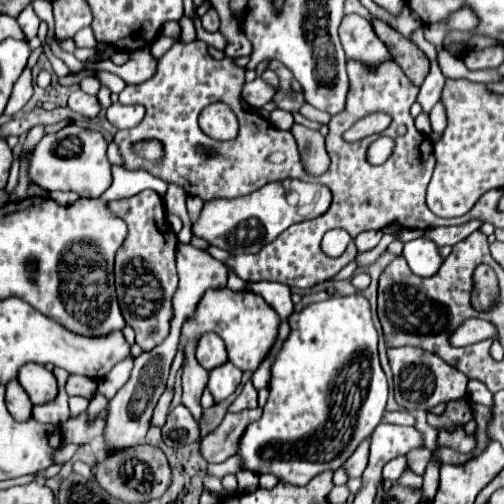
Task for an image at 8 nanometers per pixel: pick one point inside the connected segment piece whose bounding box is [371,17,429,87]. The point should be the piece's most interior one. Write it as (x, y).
(411, 59)

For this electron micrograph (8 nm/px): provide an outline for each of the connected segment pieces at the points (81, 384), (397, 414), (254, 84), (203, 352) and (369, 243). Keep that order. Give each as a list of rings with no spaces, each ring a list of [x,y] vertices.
[[[71,375],[67,379],[65,385],[69,395],[77,395],[77,397],[85,397],[85,399],[93,399],[97,393],[97,381],[93,381],[91,377],[81,377],[81,375]]]
[[[393,411],[393,413],[385,413],[385,421],[387,423],[399,423],[399,425],[415,425],[415,417],[407,411]]]
[[[257,79],[257,81],[246,82],[245,89],[243,89],[243,99],[245,103],[249,103],[251,107],[261,109],[261,105],[269,103],[275,95],[275,89],[269,87],[265,81]]]
[[[203,333],[201,339],[197,341],[195,357],[197,357],[199,365],[205,367],[207,371],[211,371],[217,365],[223,365],[227,361],[227,351],[225,351],[223,339],[215,333]]]
[[[365,231],[365,233],[361,233],[361,235],[355,239],[355,243],[357,243],[357,251],[363,253],[363,251],[373,249],[373,247],[381,241],[381,237],[383,237],[381,231]]]

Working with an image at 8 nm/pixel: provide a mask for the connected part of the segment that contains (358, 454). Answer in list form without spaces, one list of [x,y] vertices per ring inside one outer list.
[[[365,439],[355,453],[345,461],[345,469],[349,471],[349,477],[361,477],[365,467],[367,467],[367,457],[369,457],[369,439]]]

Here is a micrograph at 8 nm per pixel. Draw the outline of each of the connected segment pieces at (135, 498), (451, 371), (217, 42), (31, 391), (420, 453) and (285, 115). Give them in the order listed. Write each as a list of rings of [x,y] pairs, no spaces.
[[[135,445],[133,449],[119,449],[117,453],[105,455],[103,461],[97,461],[93,467],[95,481],[113,497],[127,503],[143,503],[161,497],[171,483],[171,467],[165,453],[153,445]]]
[[[405,345],[405,347],[387,349],[387,355],[389,355],[391,371],[393,371],[395,401],[399,407],[403,407],[407,411],[415,411],[415,409],[427,411],[439,403],[449,403],[453,399],[461,399],[467,395],[469,379],[459,369],[441,361],[441,357],[437,357],[435,353]]]
[[[194,5],[193,22],[196,28],[197,38],[204,41],[209,46],[213,46],[218,50],[224,50],[227,45],[226,39],[219,31],[215,33],[209,33],[203,29],[201,17],[198,16],[197,9],[198,7]]]
[[[37,363],[23,365],[17,373],[17,381],[27,391],[33,405],[43,405],[57,397],[55,375],[43,365],[37,365]]]
[[[423,447],[423,449],[411,449],[407,455],[407,465],[413,473],[417,475],[423,475],[425,473],[425,467],[429,463],[429,457],[431,457],[431,449]]]
[[[275,109],[271,113],[271,119],[269,119],[277,129],[283,129],[283,131],[291,131],[293,127],[293,115],[289,111],[281,111],[281,109]]]

